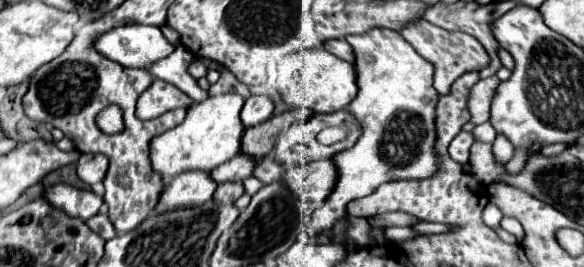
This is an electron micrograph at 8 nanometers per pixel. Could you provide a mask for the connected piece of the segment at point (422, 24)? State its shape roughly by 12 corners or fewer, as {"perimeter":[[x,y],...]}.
{"perimeter":[[427,20],[399,30],[435,66],[433,86],[487,66],[485,48],[467,34]]}

